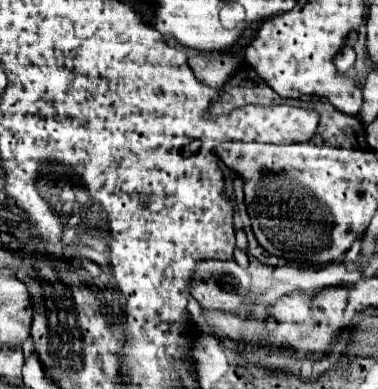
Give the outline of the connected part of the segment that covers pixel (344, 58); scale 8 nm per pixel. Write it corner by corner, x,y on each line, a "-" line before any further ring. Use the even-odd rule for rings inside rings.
344,47
344,49
336,55
336,61
334,61
338,73
350,73
350,69
354,67
354,59
356,59
354,49
352,49
352,47

